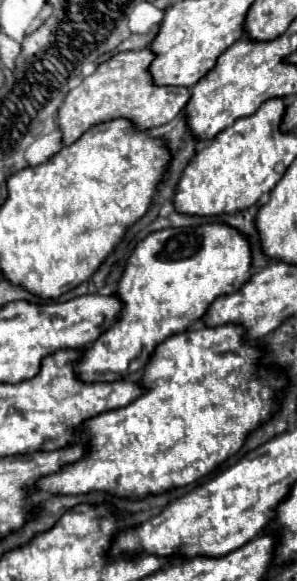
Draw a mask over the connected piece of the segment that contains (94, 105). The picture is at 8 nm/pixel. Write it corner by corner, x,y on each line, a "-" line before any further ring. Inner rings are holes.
151,49
117,53
105,63
101,63
93,75
85,77
75,89
71,89
59,111
63,143
65,145
75,143
89,127
111,119
119,119
119,117
133,119
133,123
143,131
155,129
173,121
189,103
191,91
187,87
157,85
149,71
149,65
153,59
155,59
155,53

